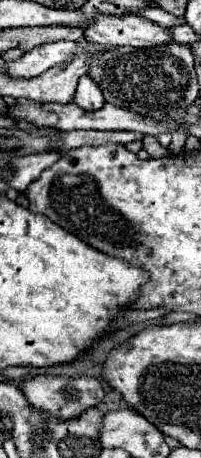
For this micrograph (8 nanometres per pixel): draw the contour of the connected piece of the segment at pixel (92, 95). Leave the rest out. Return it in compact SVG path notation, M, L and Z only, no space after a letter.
M83 75L79 79L73 101L85 111L97 111L97 109L101 109L105 105L105 99L103 99L99 87L95 87L95 81L89 75Z

